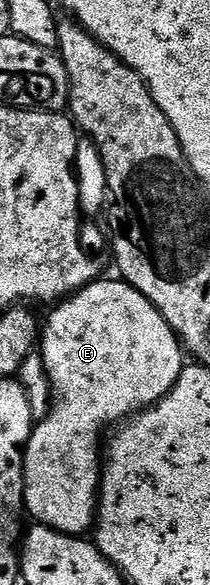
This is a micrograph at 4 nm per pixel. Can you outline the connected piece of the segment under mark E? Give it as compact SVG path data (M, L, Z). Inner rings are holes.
M95 279L89 285L83 287L83 289L79 289L77 293L57 302L51 309L54 310L51 311L50 318L44 321L40 329L40 356L42 365L46 369L46 380L50 382L52 404L49 406L45 416L35 424L30 434L30 442L27 443L24 450L24 460L26 462L24 509L29 516L30 513L34 516L33 520L37 524L46 525L49 529L55 529L61 533L82 535L91 528L96 519L98 491L100 488L100 445L98 449L98 436L101 435L102 428L105 425L112 424L113 421L119 420L118 422L121 422L131 415L137 415L142 410L149 409L150 406L155 405L162 397L165 397L169 393L170 388L178 382L182 374L184 368L184 360L182 361L184 346L178 340L178 335L174 332L174 328L164 319L164 315L160 315L158 308L143 293L136 291L127 281L121 279L115 279L115 281Z

